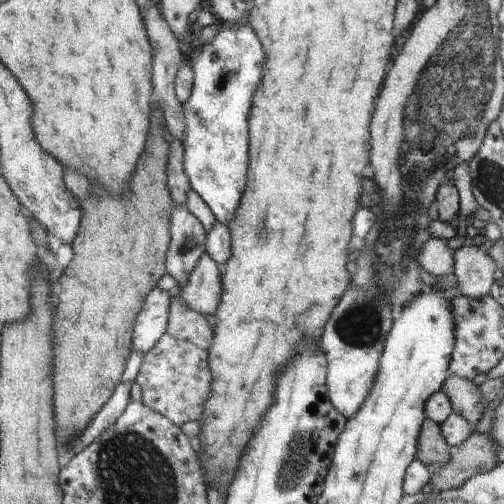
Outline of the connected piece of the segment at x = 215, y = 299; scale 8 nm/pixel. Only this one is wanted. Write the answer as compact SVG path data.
M205 252L192 270L186 285L179 290L177 297L193 312L200 315L214 315L221 295L222 282L219 267Z

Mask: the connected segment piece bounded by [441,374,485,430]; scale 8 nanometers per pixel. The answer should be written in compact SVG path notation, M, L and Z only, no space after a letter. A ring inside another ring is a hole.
M450 374L441 390L448 396L453 413L460 414L475 430L485 409L485 399L479 386L466 378Z

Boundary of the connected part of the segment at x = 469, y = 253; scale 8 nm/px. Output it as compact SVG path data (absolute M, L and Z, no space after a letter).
M462 246L454 252L453 258L453 274L458 279L456 292L471 300L490 294L494 273L499 267L486 252L476 246Z

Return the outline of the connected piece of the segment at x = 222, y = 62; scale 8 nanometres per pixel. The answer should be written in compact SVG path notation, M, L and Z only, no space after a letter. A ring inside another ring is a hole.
M248 21L238 26L221 24L218 31L208 44L199 44L200 52L191 62L194 74L193 90L189 100L182 104L185 119L183 168L191 189L208 205L216 221L227 226L234 219L235 211L246 189L249 170L250 110L254 92L262 82L266 56L259 37Z

